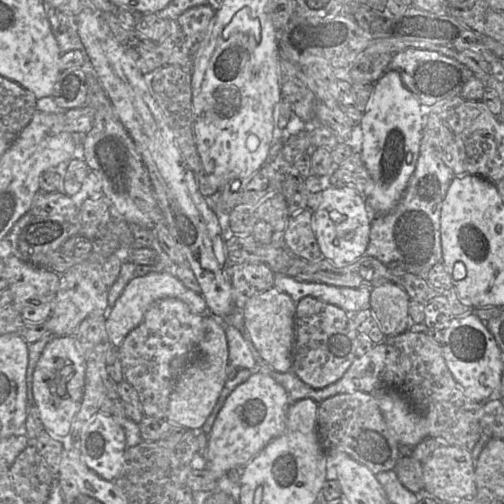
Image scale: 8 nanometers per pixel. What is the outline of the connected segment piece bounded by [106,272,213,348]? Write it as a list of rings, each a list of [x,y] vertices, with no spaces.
[[[151,272],[132,279],[124,288],[106,319],[106,330],[113,346],[119,348],[125,337],[143,320],[146,311],[156,301],[163,298],[176,298],[185,302],[192,313],[211,316],[202,295],[190,290],[175,276],[167,272]]]

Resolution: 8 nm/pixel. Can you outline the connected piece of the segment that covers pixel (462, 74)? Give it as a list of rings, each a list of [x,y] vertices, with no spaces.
[[[407,48],[395,53],[388,69],[400,74],[404,86],[413,93],[424,109],[430,109],[442,100],[459,96],[464,83],[474,76],[469,68],[454,58],[417,48]]]

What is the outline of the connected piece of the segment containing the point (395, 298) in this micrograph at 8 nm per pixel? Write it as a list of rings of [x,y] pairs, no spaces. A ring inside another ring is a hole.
[[[393,282],[373,287],[369,303],[370,310],[385,336],[395,336],[408,331],[414,323],[409,315],[409,295]]]

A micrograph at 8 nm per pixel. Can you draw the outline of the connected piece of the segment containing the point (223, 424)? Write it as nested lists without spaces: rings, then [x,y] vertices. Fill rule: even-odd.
[[[254,372],[245,382],[238,385],[227,397],[219,411],[212,430],[208,435],[206,448],[206,469],[210,470],[218,479],[217,489],[229,491],[229,481],[226,473],[234,467],[244,467],[251,459],[258,455],[273,439],[280,436],[286,429],[289,398],[285,389],[271,376],[263,372]]]

